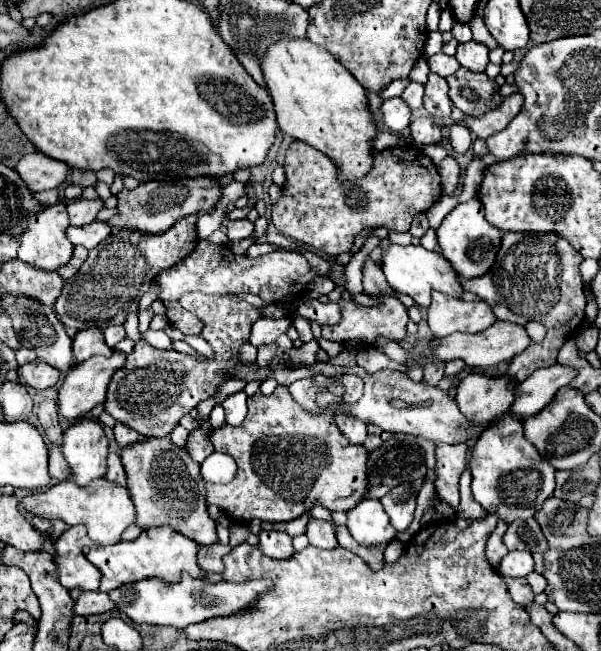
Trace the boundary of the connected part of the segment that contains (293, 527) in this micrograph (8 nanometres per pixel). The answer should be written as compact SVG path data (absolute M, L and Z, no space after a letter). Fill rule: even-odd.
M304 513L296 521L288 521L288 523L268 523L268 521L264 521L262 527L264 529L274 529L274 531L286 531L290 537L296 537L296 535L304 533L304 529L308 525L308 519L310 519L310 513Z

